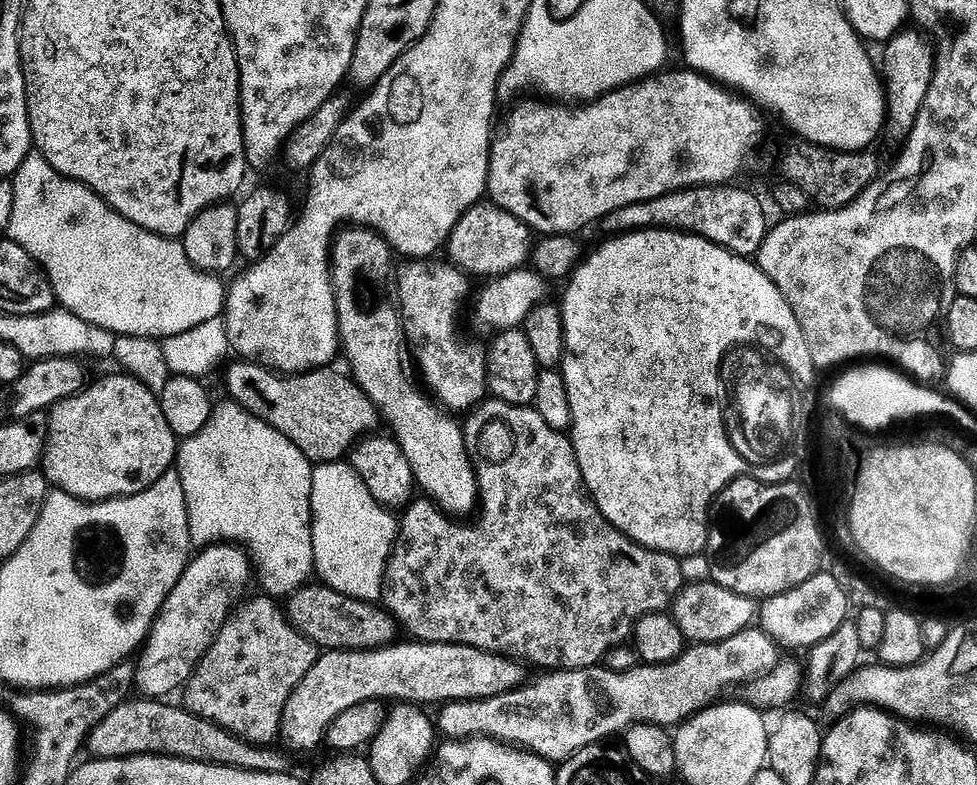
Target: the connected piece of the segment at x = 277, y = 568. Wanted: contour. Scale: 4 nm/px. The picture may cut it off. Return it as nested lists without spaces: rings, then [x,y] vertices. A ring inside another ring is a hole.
[[[231,402],[217,403],[210,422],[198,434],[183,441],[176,453],[175,471],[182,478],[190,538],[197,549],[231,542],[243,546],[265,593],[286,598],[313,579],[316,555],[312,541],[312,461],[274,426],[251,416]]]

